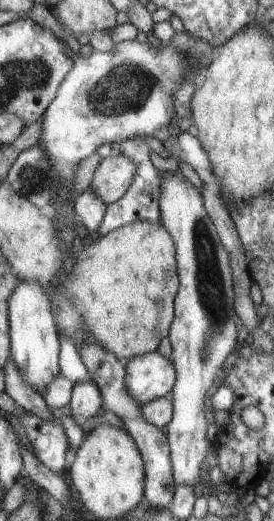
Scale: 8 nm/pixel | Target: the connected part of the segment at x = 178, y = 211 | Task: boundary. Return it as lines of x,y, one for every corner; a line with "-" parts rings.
163,172
162,192
159,195
159,212
162,226
174,241
175,261
179,273
179,291
174,300
174,320
171,321
168,339
171,343
169,359
175,371
175,379
169,399
173,405
173,419
167,425
167,446
170,454
170,467
174,485
187,485
200,492
197,475
199,463
207,455
209,443
205,437
205,393
211,387
217,369
221,369
225,357
233,351
237,343
237,314
234,310
234,281
231,281
231,268
221,239
217,239
214,223
203,205
202,195
179,172

